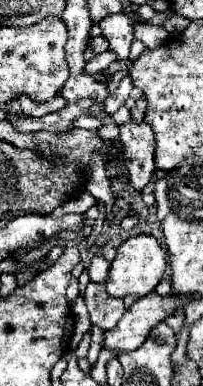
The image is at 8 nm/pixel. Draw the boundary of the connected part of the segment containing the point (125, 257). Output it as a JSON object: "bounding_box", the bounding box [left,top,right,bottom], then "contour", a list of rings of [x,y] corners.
{"bounding_box":[106,234,168,296],"contour":[[[150,234],[132,236],[118,248],[118,254],[110,266],[106,290],[110,296],[128,296],[128,294],[146,296],[150,292],[154,292],[158,282],[164,278],[166,264],[168,264],[166,250],[162,248],[162,244],[154,236],[150,236]]]}

